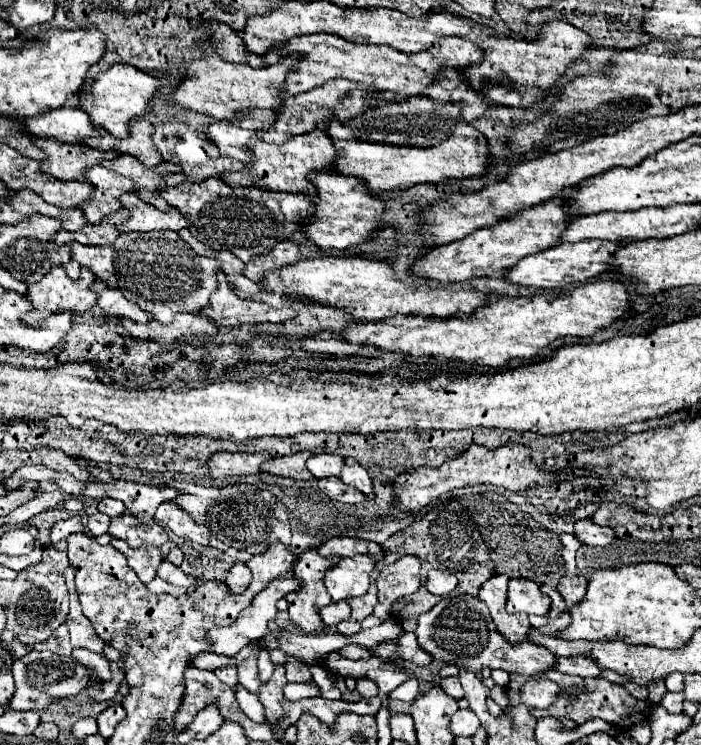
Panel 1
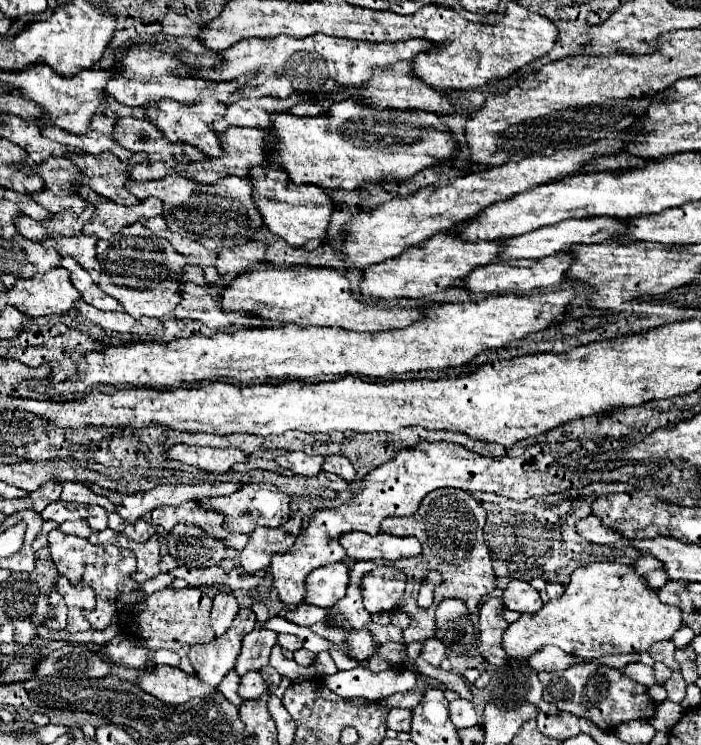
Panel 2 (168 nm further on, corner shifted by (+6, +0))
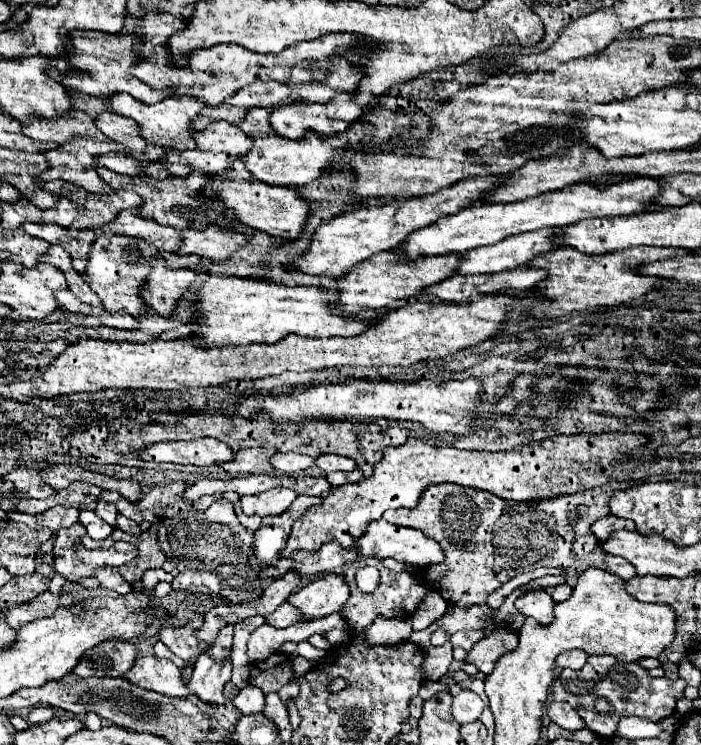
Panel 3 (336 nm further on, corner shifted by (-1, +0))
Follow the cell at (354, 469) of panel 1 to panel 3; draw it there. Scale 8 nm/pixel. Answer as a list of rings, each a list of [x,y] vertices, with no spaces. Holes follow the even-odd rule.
[[[321,455],[315,459],[315,465],[319,469],[323,469],[325,473],[329,473],[329,471],[353,471],[357,467],[355,461],[351,461],[349,457],[341,457],[341,455]]]

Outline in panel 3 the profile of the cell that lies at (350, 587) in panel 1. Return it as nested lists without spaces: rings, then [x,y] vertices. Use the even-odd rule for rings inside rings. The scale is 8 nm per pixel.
[[[325,573],[319,579],[305,585],[301,591],[293,593],[287,601],[293,607],[297,607],[309,621],[341,611],[347,599],[349,599],[349,585],[345,585],[343,575]]]

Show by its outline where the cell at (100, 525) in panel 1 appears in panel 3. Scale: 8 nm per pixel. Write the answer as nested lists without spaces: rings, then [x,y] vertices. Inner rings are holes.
[[[99,501],[97,507],[95,507],[95,513],[97,513],[105,523],[109,523],[109,525],[115,527],[115,517],[117,517],[117,509],[115,509],[115,505],[105,503],[105,501]]]

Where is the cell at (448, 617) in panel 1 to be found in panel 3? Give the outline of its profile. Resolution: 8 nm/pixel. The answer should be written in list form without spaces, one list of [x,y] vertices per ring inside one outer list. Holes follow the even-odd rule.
[[[579,649],[565,651],[565,653],[561,653],[557,657],[557,667],[569,667],[569,669],[577,671],[577,669],[581,669],[585,665],[585,661],[587,661],[587,653],[585,651],[579,651]]]

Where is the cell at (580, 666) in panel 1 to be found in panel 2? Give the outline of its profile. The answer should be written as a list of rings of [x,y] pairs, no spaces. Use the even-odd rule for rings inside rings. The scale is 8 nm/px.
[[[616,655],[616,657],[602,657],[602,659],[598,659],[598,663],[606,663],[606,665],[612,665],[612,667],[618,667],[618,669],[622,669],[622,667],[626,667],[628,663],[636,663],[636,661],[640,661],[640,655]]]

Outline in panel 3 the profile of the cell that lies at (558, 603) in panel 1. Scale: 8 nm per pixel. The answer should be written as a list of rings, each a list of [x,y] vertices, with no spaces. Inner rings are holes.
[[[567,583],[557,585],[557,587],[553,587],[553,589],[547,589],[547,591],[549,591],[549,595],[553,597],[555,603],[561,603],[561,601],[565,601],[565,599],[571,595],[571,587],[569,587]]]

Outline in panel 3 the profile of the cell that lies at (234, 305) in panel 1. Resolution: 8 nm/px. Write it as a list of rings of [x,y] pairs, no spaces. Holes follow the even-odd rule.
[[[161,257],[153,259],[153,273],[147,277],[141,297],[159,315],[171,317],[175,315],[175,309],[193,279],[195,279],[195,271],[169,269]]]

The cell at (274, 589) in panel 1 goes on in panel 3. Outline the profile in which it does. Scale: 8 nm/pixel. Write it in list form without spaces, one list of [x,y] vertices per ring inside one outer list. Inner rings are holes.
[[[209,653],[199,655],[199,659],[193,665],[193,675],[187,683],[187,687],[199,695],[207,703],[225,703],[223,697],[223,685],[231,679],[231,659],[225,661],[213,661]]]

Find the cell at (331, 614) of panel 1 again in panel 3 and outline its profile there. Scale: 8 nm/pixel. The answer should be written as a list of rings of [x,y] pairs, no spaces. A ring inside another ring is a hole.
[[[285,601],[283,605],[279,605],[279,607],[277,607],[271,615],[267,615],[265,619],[267,619],[269,625],[273,625],[273,627],[277,627],[277,629],[285,629],[285,627],[297,623],[297,621],[303,621],[301,613],[297,613],[287,601]]]

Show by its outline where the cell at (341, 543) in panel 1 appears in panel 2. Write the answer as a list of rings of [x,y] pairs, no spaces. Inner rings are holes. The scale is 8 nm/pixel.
[[[346,533],[342,539],[342,547],[348,557],[354,561],[368,561],[384,557],[388,561],[396,561],[402,557],[416,557],[422,553],[422,545],[416,537],[394,537],[388,533],[368,535],[368,533]]]

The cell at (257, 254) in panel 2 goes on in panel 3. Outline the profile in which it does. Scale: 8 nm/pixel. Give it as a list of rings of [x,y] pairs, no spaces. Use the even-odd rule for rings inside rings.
[[[217,225],[209,227],[203,233],[181,231],[181,237],[183,237],[183,245],[177,249],[177,253],[193,253],[213,263],[227,261],[227,257],[233,251],[237,251],[247,243],[247,237],[243,233],[219,229]]]

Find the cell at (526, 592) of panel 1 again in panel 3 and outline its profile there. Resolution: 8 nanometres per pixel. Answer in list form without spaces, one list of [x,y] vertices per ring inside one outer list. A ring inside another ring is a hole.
[[[545,589],[529,591],[515,601],[519,613],[523,613],[525,617],[533,617],[541,625],[549,625],[553,621],[553,605],[555,603]]]

